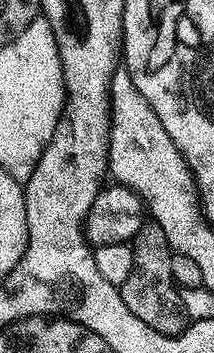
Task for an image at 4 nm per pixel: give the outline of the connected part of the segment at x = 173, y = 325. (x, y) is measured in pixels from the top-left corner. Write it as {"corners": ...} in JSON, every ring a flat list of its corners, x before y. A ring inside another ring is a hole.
{"corners":[[145,223,136,234,131,250,133,271,129,271,129,279,118,286,121,299,125,299,125,307,129,307,145,327,153,327,153,331,161,335,177,336,187,328,189,316,183,306,184,294,173,279,173,271,169,271,172,249,167,245,164,231,156,223]]}

